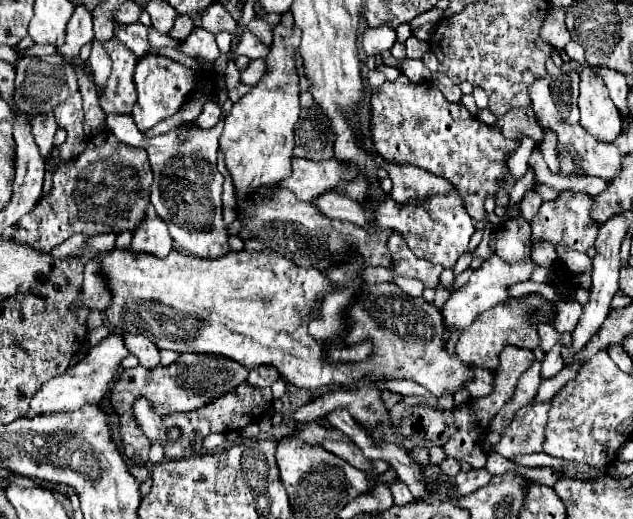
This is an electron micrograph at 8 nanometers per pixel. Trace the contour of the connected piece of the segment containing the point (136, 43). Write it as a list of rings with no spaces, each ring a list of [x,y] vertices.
[[[140,22],[128,24],[128,26],[116,26],[114,28],[114,36],[126,44],[126,48],[130,48],[138,58],[146,56],[150,52],[150,44],[148,44],[148,28]]]

